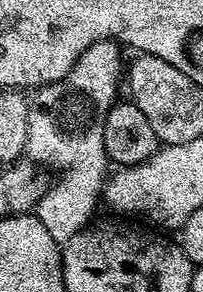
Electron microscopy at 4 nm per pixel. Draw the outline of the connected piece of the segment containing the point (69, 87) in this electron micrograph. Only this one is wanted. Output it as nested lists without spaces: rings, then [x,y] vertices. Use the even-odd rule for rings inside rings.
[[[111,39],[109,41],[97,41],[92,43],[80,55],[80,59],[72,67],[65,79],[51,85],[41,86],[33,94],[30,102],[30,114],[28,115],[28,143],[26,144],[25,156],[31,162],[39,166],[47,165],[50,169],[66,169],[58,177],[58,182],[51,184],[36,206],[36,216],[44,227],[48,227],[48,235],[59,243],[72,239],[72,235],[79,233],[91,224],[94,208],[104,193],[104,186],[108,180],[106,165],[108,158],[104,145],[104,123],[103,117],[107,111],[119,100],[118,80],[124,77],[124,63],[122,67],[122,53],[119,42]]]

